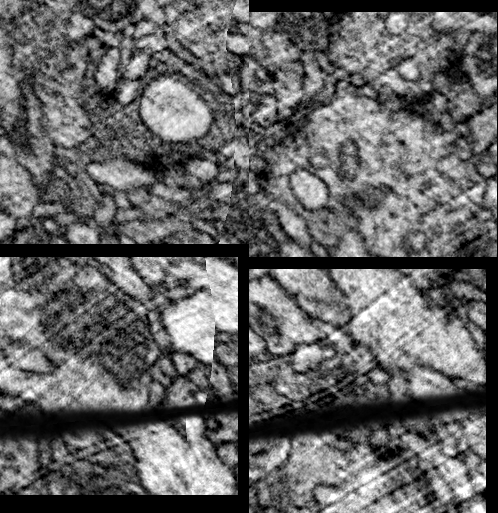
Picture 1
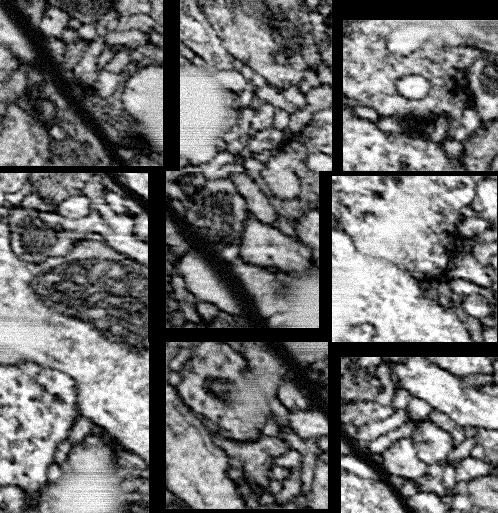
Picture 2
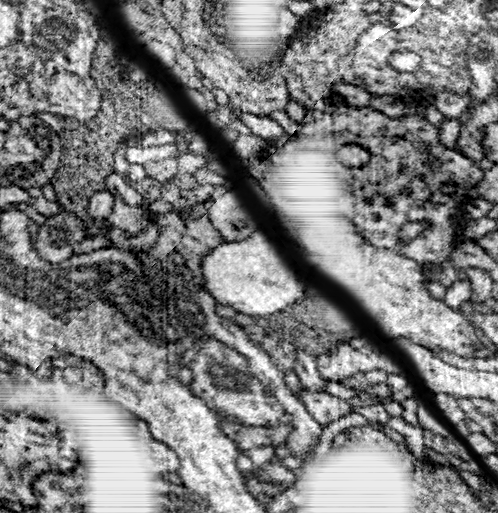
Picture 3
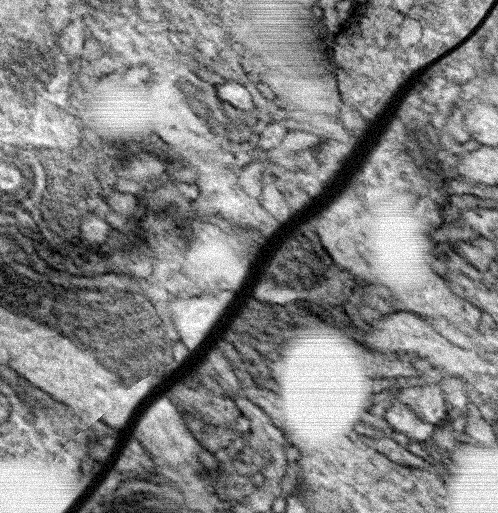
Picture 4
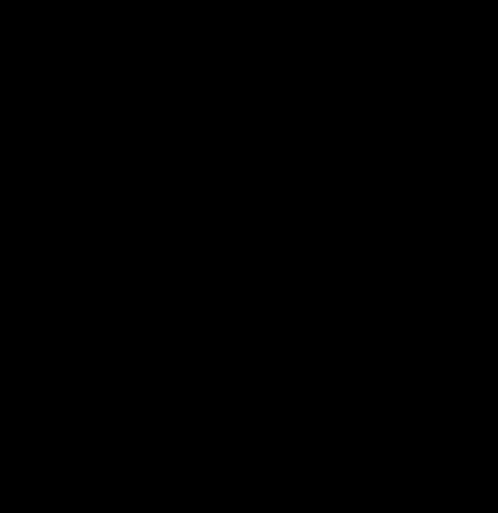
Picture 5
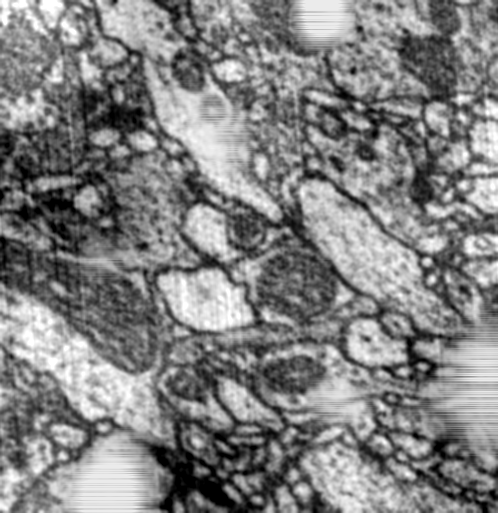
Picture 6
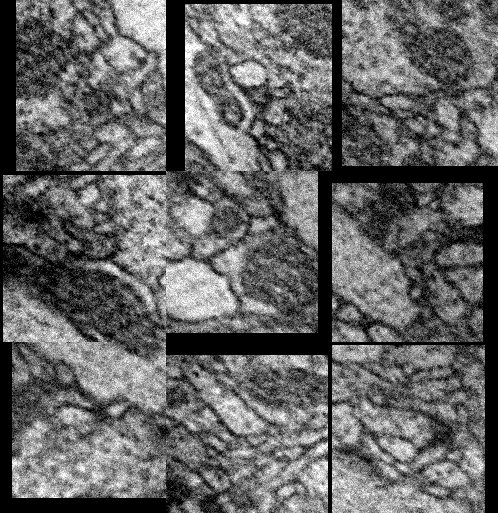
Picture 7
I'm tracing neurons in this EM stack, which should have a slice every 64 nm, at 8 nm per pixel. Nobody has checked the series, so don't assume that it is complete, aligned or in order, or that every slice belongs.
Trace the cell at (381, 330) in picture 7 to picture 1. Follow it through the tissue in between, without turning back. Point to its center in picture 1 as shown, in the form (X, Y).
(358, 361)

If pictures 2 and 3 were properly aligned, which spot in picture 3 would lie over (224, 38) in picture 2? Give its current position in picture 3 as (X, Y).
(190, 58)

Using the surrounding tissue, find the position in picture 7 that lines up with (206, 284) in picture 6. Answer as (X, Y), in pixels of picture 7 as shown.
(191, 275)

